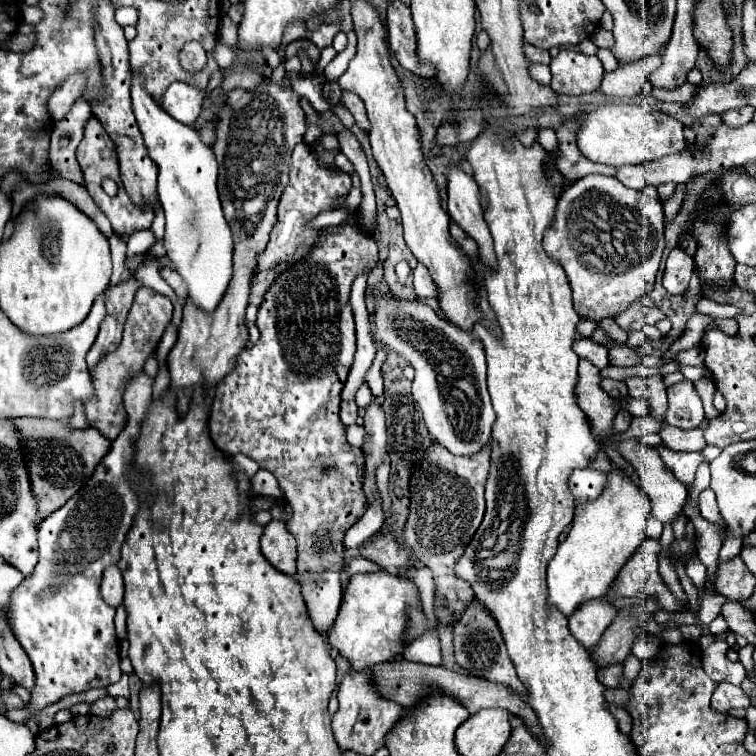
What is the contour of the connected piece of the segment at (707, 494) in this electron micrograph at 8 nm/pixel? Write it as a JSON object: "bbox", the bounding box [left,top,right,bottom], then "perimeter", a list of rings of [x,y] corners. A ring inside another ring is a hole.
{"bbox":[699,487,721,523],"perimeter":[[[709,487],[703,489],[701,495],[699,495],[699,513],[703,517],[711,519],[711,523],[713,523],[713,519],[721,519],[719,507],[717,507],[717,501],[715,501],[715,495],[713,495],[713,491],[709,491]]]}

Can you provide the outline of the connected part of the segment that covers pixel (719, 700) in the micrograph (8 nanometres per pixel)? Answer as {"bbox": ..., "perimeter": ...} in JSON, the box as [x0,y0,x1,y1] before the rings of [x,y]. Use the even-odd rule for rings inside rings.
{"bbox":[711,683,751,713],"perimeter":[[[719,683],[713,697],[711,697],[711,707],[719,713],[729,713],[731,709],[745,709],[751,705],[749,695],[735,685],[729,683]]]}

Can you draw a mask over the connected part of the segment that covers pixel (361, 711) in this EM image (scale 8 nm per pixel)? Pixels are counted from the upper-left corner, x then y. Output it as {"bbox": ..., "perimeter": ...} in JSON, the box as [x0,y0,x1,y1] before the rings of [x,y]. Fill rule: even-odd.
{"bbox":[333,671,405,755],"perimeter":[[[349,671],[339,687],[339,711],[333,715],[333,733],[341,751],[355,751],[361,755],[373,755],[379,747],[385,745],[385,735],[397,723],[405,711],[393,701],[381,699],[371,687],[369,671],[357,673]]]}

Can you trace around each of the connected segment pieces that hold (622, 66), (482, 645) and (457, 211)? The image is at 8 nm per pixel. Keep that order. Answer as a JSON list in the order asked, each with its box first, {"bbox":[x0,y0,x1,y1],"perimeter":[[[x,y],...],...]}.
[{"bbox":[599,55,661,97],"perimeter":[[[649,55],[631,63],[619,63],[615,71],[603,75],[599,93],[605,97],[637,97],[643,95],[643,85],[651,79],[653,71],[661,65],[661,55]]]},{"bbox":[453,601,527,695],"perimeter":[[[473,601],[465,609],[465,615],[461,615],[461,619],[453,627],[453,639],[455,639],[455,659],[465,671],[469,671],[473,677],[483,677],[487,681],[511,687],[519,695],[527,695],[527,689],[519,681],[515,667],[505,651],[505,643],[501,639],[501,631],[497,627],[495,619],[479,603]]]},{"bbox":[449,167,493,267],"perimeter":[[[449,167],[449,215],[451,219],[471,235],[479,245],[481,263],[493,267],[493,237],[489,235],[489,225],[483,219],[483,209],[479,203],[477,183],[465,175],[459,167]]]}]

